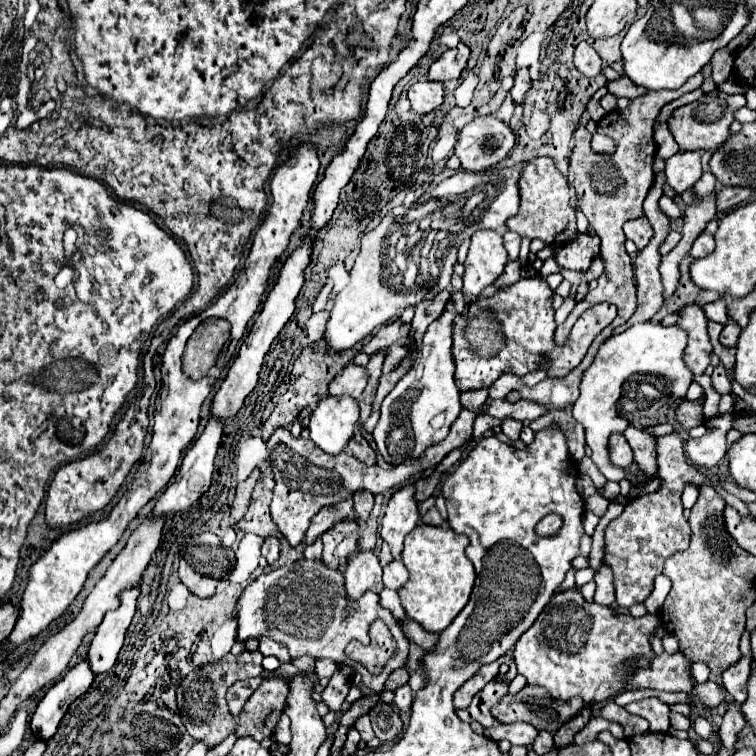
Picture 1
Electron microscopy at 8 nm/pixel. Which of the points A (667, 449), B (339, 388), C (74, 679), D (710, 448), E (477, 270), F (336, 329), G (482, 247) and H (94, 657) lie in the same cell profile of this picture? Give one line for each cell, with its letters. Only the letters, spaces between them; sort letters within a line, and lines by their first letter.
A
B
C
D
E G
F
H

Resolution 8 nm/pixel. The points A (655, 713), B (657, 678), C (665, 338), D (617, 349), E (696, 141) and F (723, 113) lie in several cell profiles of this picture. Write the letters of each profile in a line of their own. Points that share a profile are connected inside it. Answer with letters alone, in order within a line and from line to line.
A
B
C D
E F

